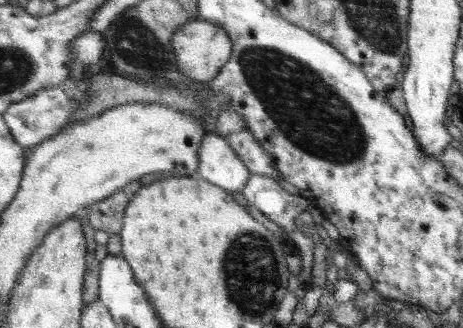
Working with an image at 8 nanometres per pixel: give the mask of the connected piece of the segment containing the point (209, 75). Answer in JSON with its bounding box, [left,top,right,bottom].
[172,18,233,83]

